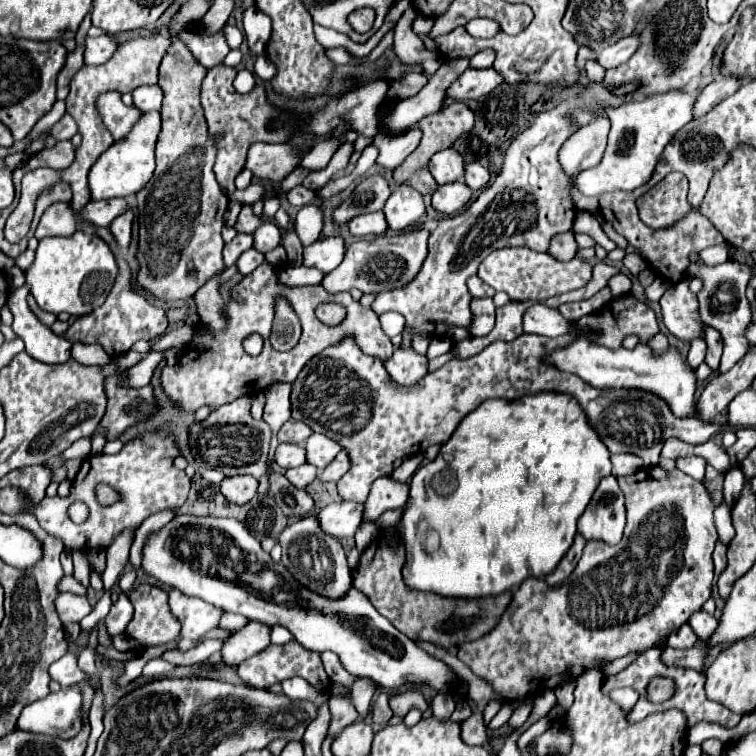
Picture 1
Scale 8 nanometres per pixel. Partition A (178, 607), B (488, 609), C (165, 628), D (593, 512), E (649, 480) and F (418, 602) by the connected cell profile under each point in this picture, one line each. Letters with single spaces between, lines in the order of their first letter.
A
B F
C
D
E

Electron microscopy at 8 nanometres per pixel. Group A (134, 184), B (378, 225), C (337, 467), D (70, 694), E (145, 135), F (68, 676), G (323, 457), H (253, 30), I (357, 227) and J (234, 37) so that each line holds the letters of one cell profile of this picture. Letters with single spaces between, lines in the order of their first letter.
A E
B I
C
D
F
G
H
J

